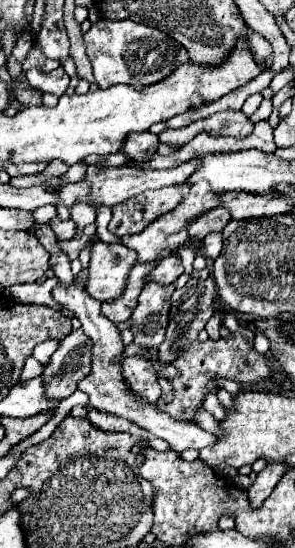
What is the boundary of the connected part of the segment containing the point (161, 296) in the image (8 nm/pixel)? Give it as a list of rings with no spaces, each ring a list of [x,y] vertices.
[[[155,281],[147,283],[141,291],[139,303],[129,317],[133,343],[139,347],[159,347],[169,321],[169,303],[175,287],[157,285]]]

